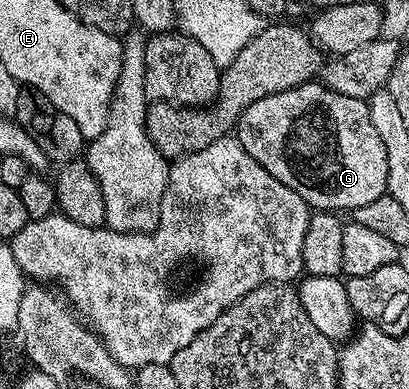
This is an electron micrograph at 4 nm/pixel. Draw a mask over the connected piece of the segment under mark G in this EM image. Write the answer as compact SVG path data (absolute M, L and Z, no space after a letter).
M308 81L287 91L279 91L251 103L237 120L235 136L243 151L262 165L279 183L291 187L295 195L307 202L313 211L352 211L372 203L387 193L387 147L371 123L368 100L339 95L323 83Z

